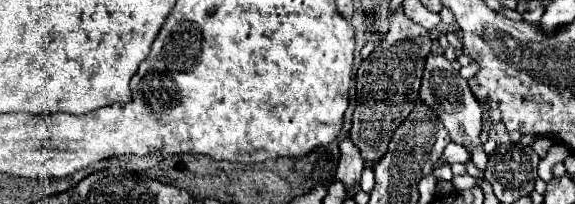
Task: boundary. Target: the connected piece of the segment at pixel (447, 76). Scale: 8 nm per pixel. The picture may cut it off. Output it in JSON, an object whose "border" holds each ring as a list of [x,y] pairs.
{"border":[[[429,52],[427,60],[425,60],[425,70],[423,70],[423,78],[421,78],[421,87],[419,91],[419,100],[423,104],[427,104],[429,108],[435,110],[437,118],[443,122],[443,126],[447,128],[451,142],[457,142],[461,146],[467,146],[467,150],[473,154],[473,164],[485,172],[489,157],[485,154],[483,144],[479,140],[479,132],[481,132],[481,106],[475,100],[469,84],[465,78],[459,76],[457,70],[453,70],[453,66],[447,61],[441,52]]]}

